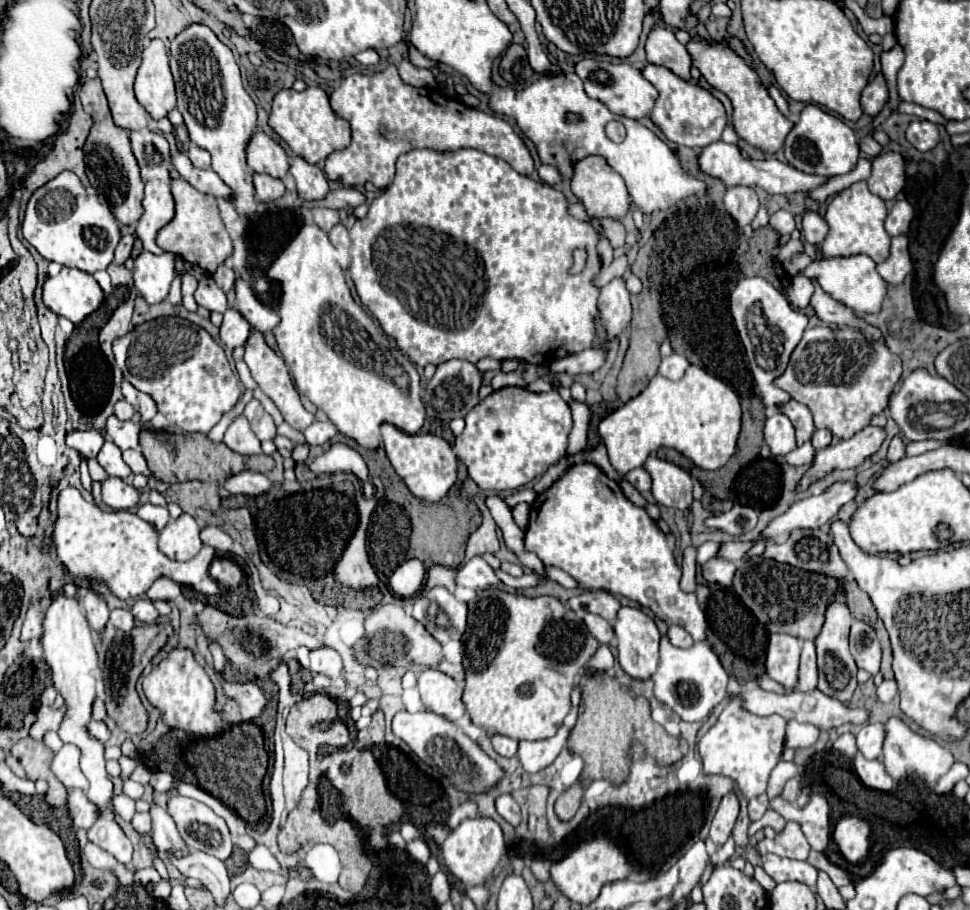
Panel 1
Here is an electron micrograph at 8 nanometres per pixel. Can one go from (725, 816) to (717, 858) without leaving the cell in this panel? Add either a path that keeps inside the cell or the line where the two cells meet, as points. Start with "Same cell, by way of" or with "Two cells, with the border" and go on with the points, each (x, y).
Two cells, with the border (709, 838), (710, 840), (712, 840), (712, 842), (714, 842), (714, 844), (718, 848), (721, 848), (731, 837)

